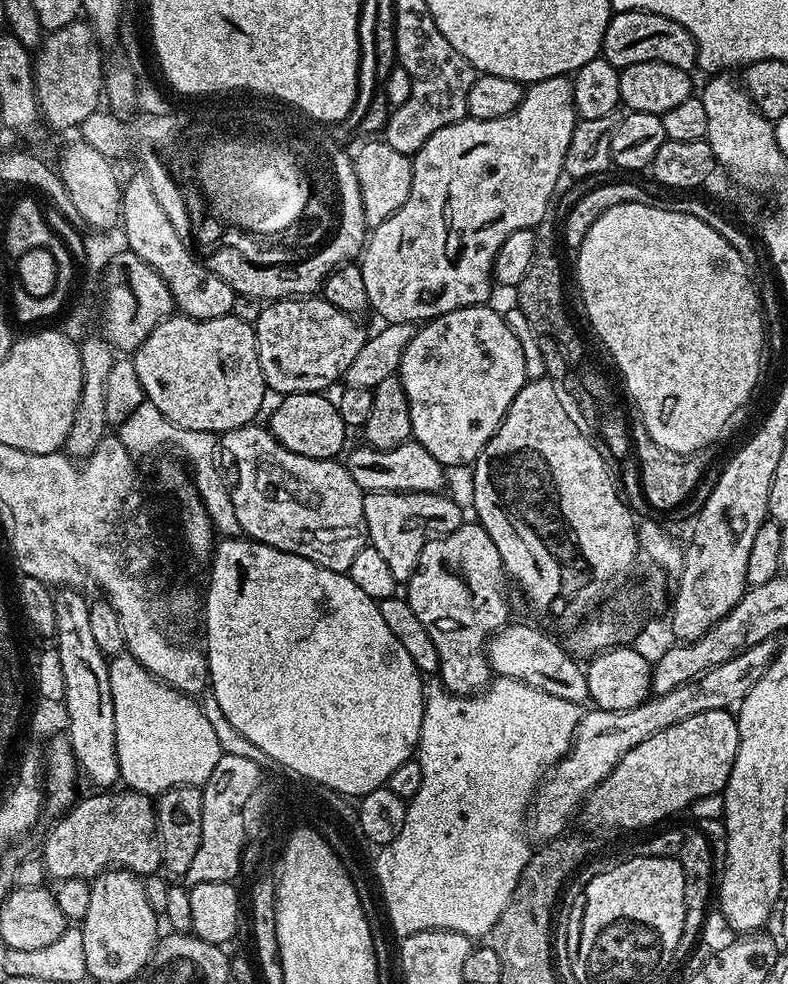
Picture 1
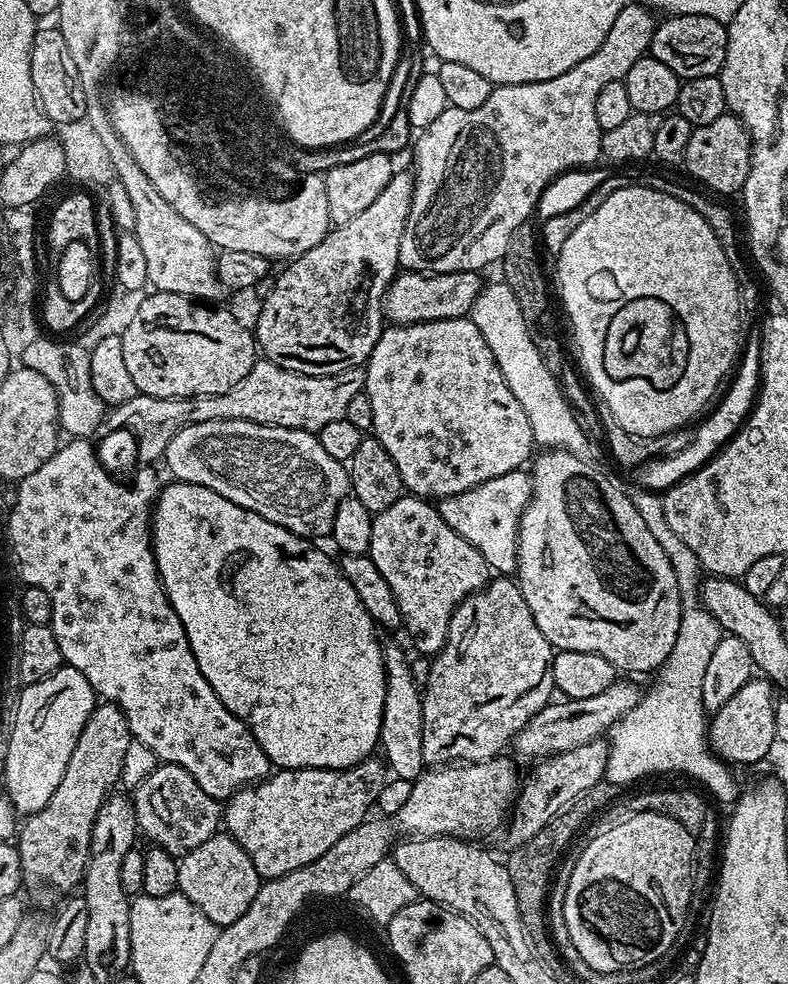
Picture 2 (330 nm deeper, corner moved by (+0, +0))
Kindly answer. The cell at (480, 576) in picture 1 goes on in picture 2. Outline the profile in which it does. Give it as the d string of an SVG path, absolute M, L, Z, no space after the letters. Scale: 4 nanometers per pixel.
M512 578L489 579L479 590L463 597L452 610L452 616L449 618L446 635L443 637L444 649L432 660L432 669L428 672L428 681L422 684L422 718L424 719L424 729L422 730L422 754L425 761L440 762L443 756L472 756L475 752L496 752L508 739L510 741L516 738L522 727L522 719L516 712L524 712L523 719L529 721L538 714L546 704L549 703L553 695L554 685L550 675L552 670L552 657L554 649L552 644L538 630L534 622L534 614L530 614L530 606L526 606L526 598L520 592L519 583Z

